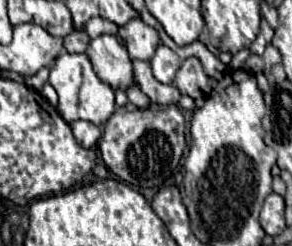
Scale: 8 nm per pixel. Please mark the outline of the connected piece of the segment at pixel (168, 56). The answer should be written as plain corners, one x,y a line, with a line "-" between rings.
159,45
155,57
151,59
151,67
153,67
153,75
161,83
173,83
175,73
181,67
181,61
179,61
179,57
169,47

